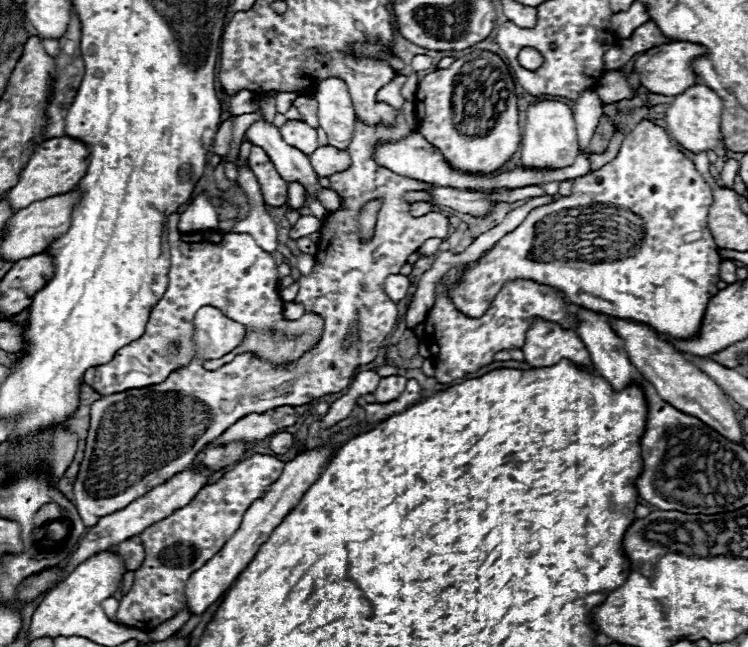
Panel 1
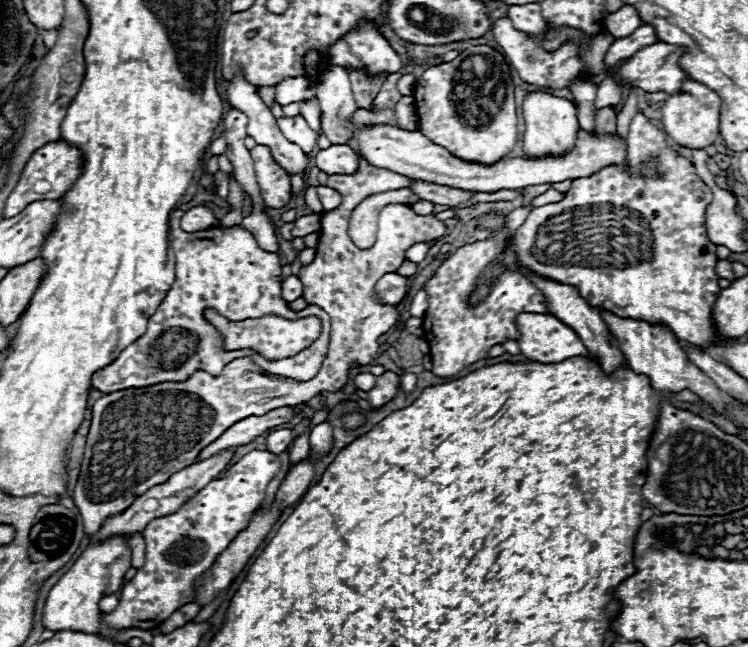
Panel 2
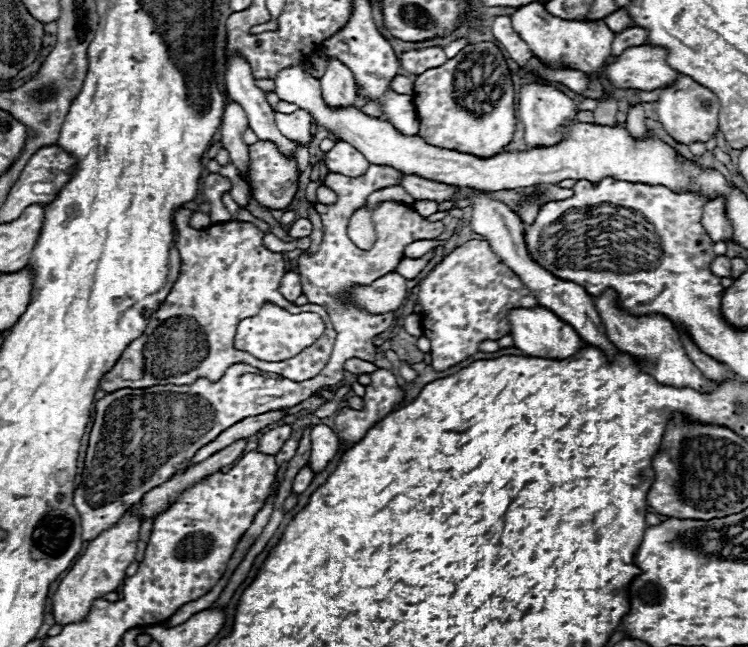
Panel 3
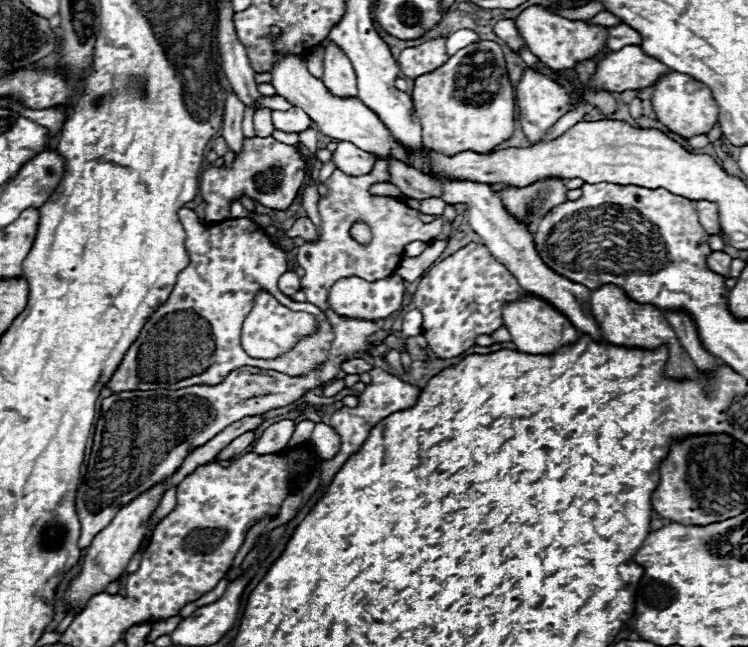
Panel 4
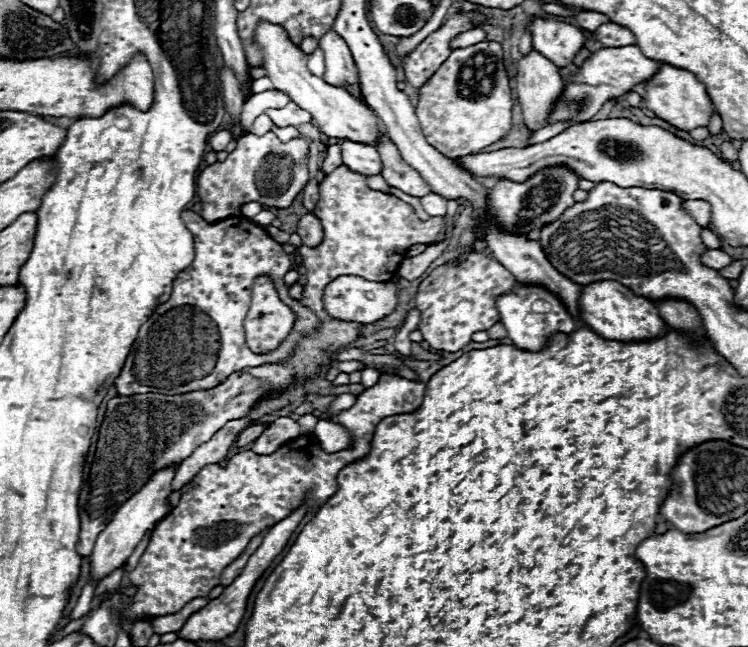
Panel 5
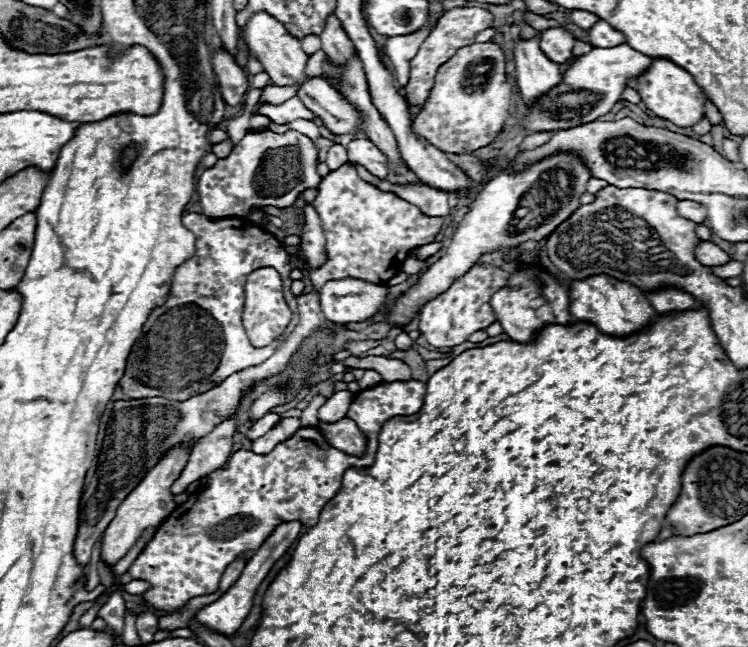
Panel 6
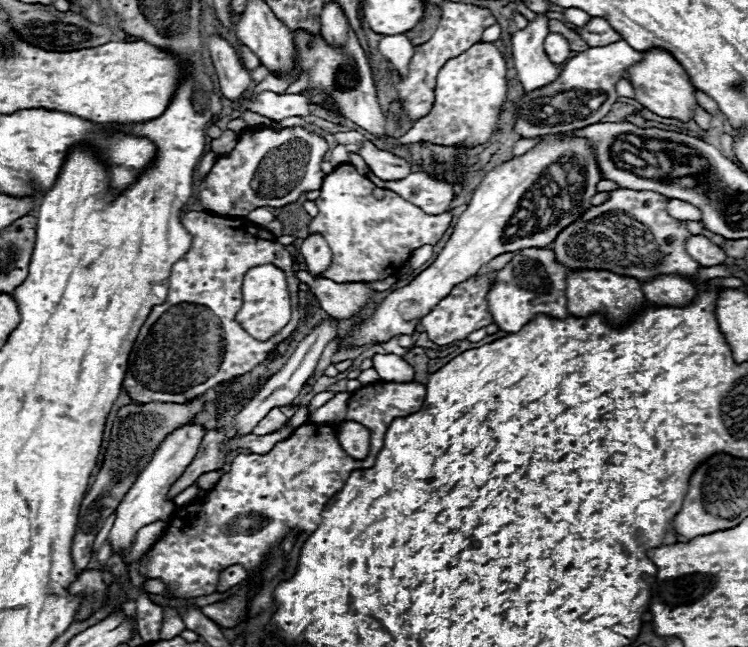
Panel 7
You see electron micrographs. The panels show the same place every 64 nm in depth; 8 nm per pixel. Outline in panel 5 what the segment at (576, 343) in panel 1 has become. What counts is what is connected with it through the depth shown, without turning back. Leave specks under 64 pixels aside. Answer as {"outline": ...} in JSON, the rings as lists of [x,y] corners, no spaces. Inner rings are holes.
{"outline":[[[518,282],[508,294],[498,296],[496,308],[500,314],[500,322],[504,324],[504,328],[508,332],[508,338],[522,350],[536,352],[548,344],[548,338],[552,332],[570,334],[576,328],[580,328],[580,324],[570,316],[570,312],[562,304],[562,300],[558,296],[554,296],[552,292],[548,292],[544,286],[532,286],[532,284]],[[534,304],[538,304],[538,308]]]}

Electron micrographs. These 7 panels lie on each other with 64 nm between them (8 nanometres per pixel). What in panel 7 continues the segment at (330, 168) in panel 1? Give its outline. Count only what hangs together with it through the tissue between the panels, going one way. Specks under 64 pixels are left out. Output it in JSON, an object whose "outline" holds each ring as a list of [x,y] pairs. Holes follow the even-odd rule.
{"outline":[[[364,142],[364,146],[360,148],[358,154],[364,158],[368,168],[380,180],[394,182],[394,180],[402,180],[408,174],[412,174],[412,164],[406,158],[394,156],[388,150],[378,150],[372,142]]]}

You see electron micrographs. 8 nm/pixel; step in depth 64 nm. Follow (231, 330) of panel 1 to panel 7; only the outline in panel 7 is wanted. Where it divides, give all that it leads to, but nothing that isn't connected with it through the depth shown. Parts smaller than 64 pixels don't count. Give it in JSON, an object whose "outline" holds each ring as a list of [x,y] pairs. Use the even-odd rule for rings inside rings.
{"outline":[[[264,264],[258,268],[250,268],[244,276],[242,284],[242,308],[238,310],[238,322],[250,336],[256,340],[268,340],[278,330],[282,330],[290,320],[290,292],[286,272],[274,264]]]}

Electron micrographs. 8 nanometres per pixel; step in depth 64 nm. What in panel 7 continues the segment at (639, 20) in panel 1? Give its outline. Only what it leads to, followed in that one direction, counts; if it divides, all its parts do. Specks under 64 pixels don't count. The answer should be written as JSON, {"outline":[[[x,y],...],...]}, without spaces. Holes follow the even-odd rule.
{"outline":[[[566,8],[564,10],[564,18],[566,18],[566,22],[570,22],[574,26],[584,26],[590,20],[590,16],[586,12],[578,10],[578,8]]]}

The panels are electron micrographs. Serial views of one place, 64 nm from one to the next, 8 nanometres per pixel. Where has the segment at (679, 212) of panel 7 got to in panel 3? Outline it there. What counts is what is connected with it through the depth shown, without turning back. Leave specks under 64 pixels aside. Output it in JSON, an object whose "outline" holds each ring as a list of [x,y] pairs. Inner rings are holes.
{"outline":[[[714,198],[714,200],[708,200],[704,204],[704,208],[702,208],[702,226],[714,242],[718,242],[718,240],[730,242],[732,226],[726,220],[722,198]]]}

